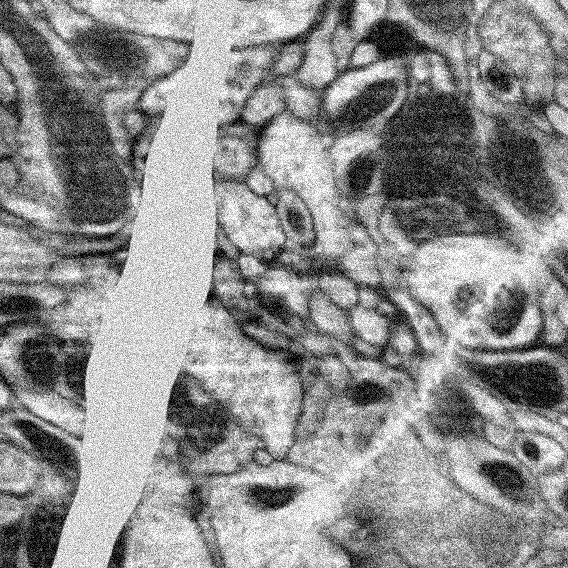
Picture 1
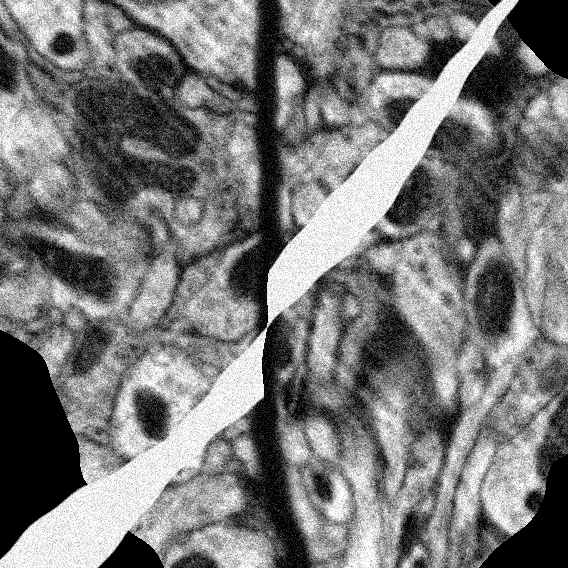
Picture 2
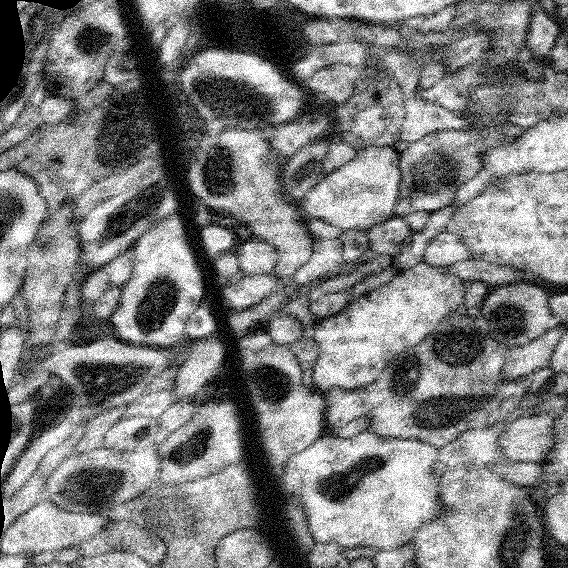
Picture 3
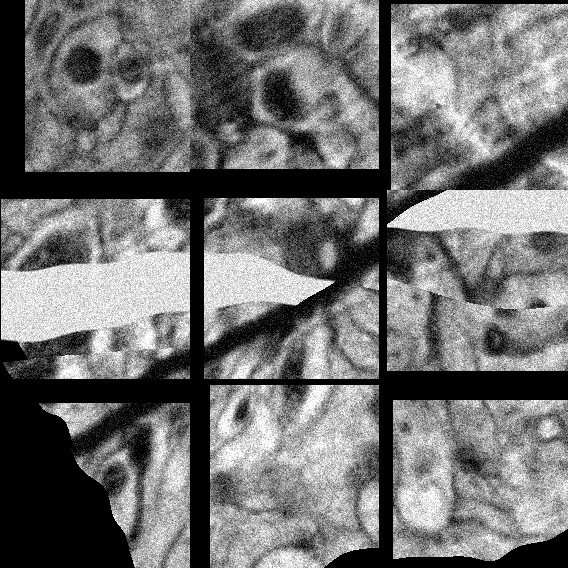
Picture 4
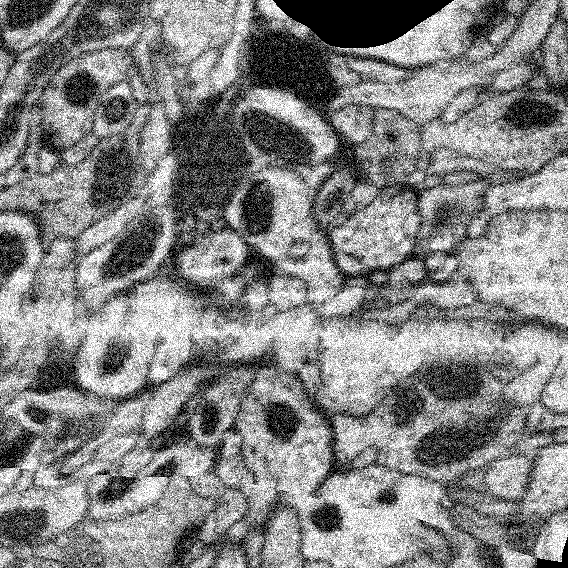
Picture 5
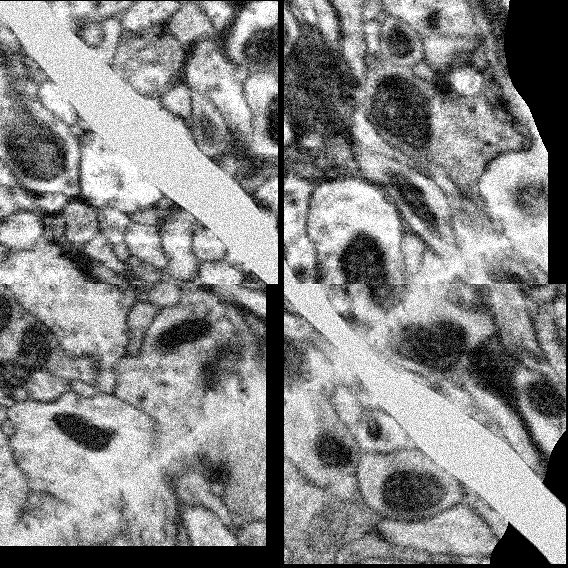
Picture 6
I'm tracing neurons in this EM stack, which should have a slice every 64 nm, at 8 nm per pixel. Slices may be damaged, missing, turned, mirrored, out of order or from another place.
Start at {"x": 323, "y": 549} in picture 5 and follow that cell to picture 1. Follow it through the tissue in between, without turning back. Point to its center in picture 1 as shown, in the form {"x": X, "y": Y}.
{"x": 253, "y": 514}

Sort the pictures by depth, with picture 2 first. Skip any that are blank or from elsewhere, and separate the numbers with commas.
2, 4, 5, 3, 6, 1

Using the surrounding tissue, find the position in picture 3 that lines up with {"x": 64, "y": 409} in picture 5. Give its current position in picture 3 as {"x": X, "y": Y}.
{"x": 104, "y": 362}

